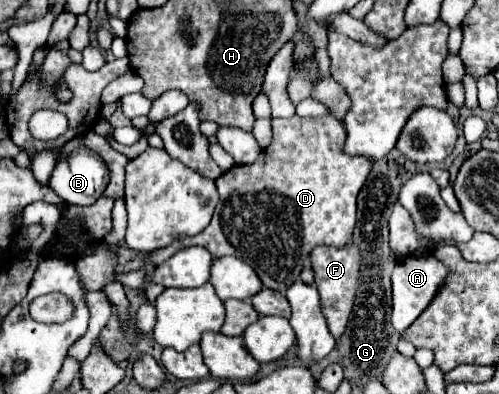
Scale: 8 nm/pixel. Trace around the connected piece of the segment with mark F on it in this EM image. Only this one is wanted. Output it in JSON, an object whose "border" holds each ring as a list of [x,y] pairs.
{"border":[[[354,242],[346,244],[344,248],[320,246],[320,248],[314,248],[310,252],[310,260],[312,260],[314,282],[316,282],[316,288],[320,292],[324,316],[328,320],[330,332],[334,334],[334,338],[338,338],[342,334],[342,330],[346,328],[346,322],[350,318],[354,300],[356,300],[358,276],[360,276],[360,268],[362,268],[362,252],[358,246],[354,246]]]}

